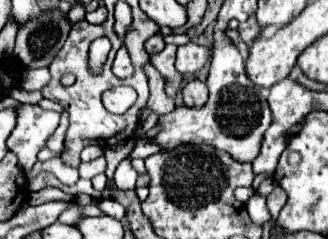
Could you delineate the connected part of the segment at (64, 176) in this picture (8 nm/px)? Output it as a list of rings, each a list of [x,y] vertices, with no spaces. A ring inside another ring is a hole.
[[[55,157],[55,159],[49,159],[49,161],[45,161],[45,163],[35,163],[33,165],[33,169],[27,173],[27,179],[31,181],[31,179],[35,179],[39,173],[43,173],[43,171],[49,171],[49,173],[53,173],[63,185],[67,185],[67,187],[71,187],[71,185],[75,185],[77,181],[79,181],[79,173],[75,171],[75,169],[71,169],[71,167],[67,167],[59,157]]]

